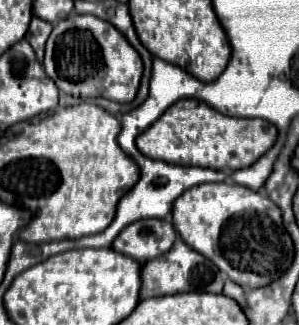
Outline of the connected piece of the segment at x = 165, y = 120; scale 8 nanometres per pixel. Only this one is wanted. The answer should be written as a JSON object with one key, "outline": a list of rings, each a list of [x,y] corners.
{"outline":[[[181,99],[173,103],[145,133],[137,137],[137,149],[165,163],[195,165],[233,173],[251,167],[277,141],[277,127],[265,119],[235,119],[213,111],[197,99]]]}

